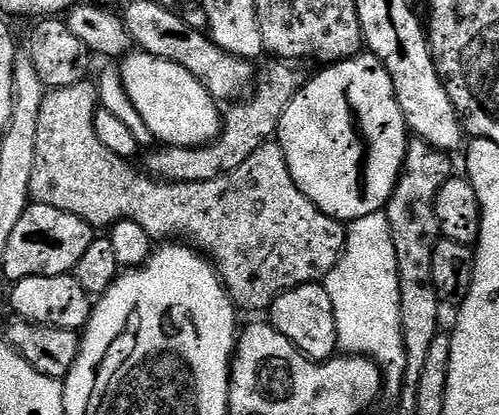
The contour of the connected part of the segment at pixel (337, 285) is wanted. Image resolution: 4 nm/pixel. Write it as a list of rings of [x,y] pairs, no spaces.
[[[384,211],[347,224],[344,251],[322,285],[330,293],[330,305],[334,305],[337,348],[345,356],[363,355],[378,364],[384,376],[383,394],[399,396],[408,362],[402,337],[398,253],[394,253],[394,237]]]

